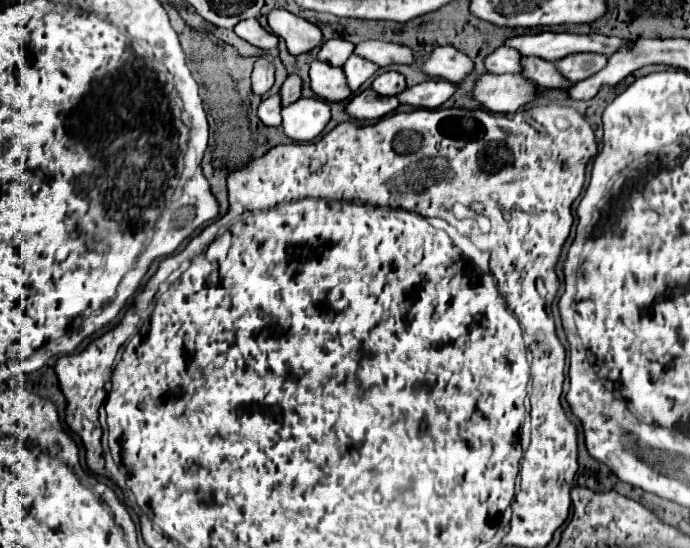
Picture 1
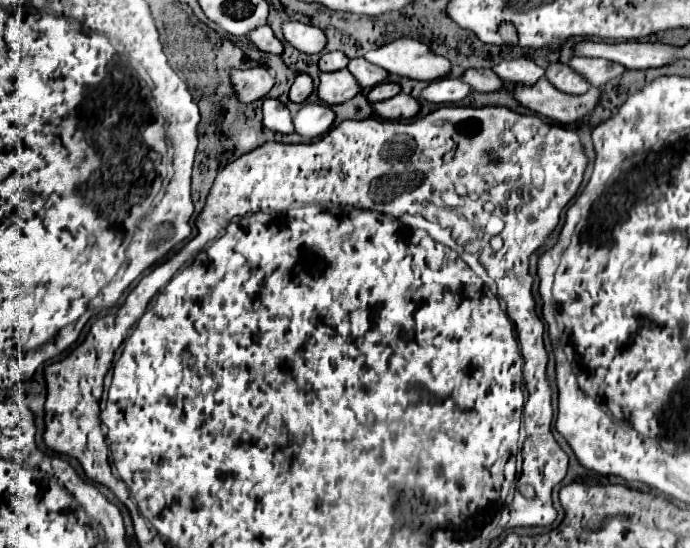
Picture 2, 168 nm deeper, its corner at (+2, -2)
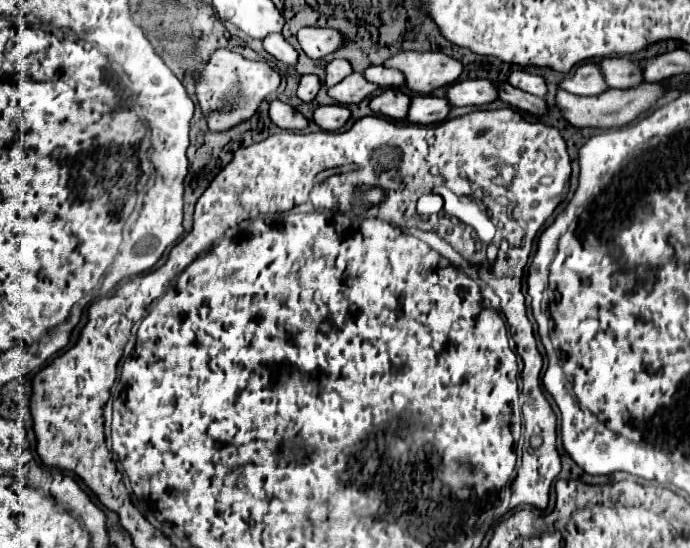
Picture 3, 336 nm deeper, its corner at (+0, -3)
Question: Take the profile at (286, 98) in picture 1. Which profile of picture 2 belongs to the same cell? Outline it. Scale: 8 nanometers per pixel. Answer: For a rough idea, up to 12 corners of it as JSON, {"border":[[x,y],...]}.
{"border":[[306,73],[296,77],[290,101],[304,103],[314,89]]}

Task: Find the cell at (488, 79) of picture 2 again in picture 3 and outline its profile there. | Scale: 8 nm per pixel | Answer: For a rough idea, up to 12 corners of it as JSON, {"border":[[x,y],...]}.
{"border":[[508,82],[498,84],[498,98],[510,106],[542,116],[544,98],[526,94]]}

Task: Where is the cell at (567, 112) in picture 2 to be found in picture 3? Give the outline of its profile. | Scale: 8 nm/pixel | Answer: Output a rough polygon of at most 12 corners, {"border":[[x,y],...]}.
{"border":[[664,88],[598,96],[556,92],[562,118],[576,128],[616,128],[646,112]]}

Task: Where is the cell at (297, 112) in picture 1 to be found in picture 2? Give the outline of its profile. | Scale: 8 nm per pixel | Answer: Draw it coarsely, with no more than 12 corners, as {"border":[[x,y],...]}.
{"border":[[302,105],[296,133],[314,139],[332,127],[328,105]]}

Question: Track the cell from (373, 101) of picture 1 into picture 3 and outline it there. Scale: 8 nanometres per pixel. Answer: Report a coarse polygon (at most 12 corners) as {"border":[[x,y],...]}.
{"border":[[414,94],[406,120],[412,124],[442,122],[446,98]]}

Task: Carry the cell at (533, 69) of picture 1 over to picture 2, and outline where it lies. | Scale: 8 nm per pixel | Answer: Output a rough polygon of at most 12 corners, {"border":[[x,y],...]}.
{"border":[[550,63],[546,79],[556,89],[582,95],[590,83],[562,63]]}

